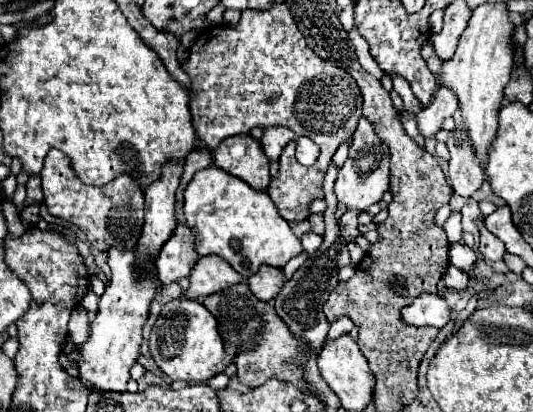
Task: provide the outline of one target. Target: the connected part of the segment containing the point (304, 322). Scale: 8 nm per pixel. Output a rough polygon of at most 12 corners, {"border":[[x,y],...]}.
{"border":[[330,164],[324,180],[326,232],[320,248],[274,298],[288,328],[320,352],[328,320],[322,304],[352,264],[336,228]]}

